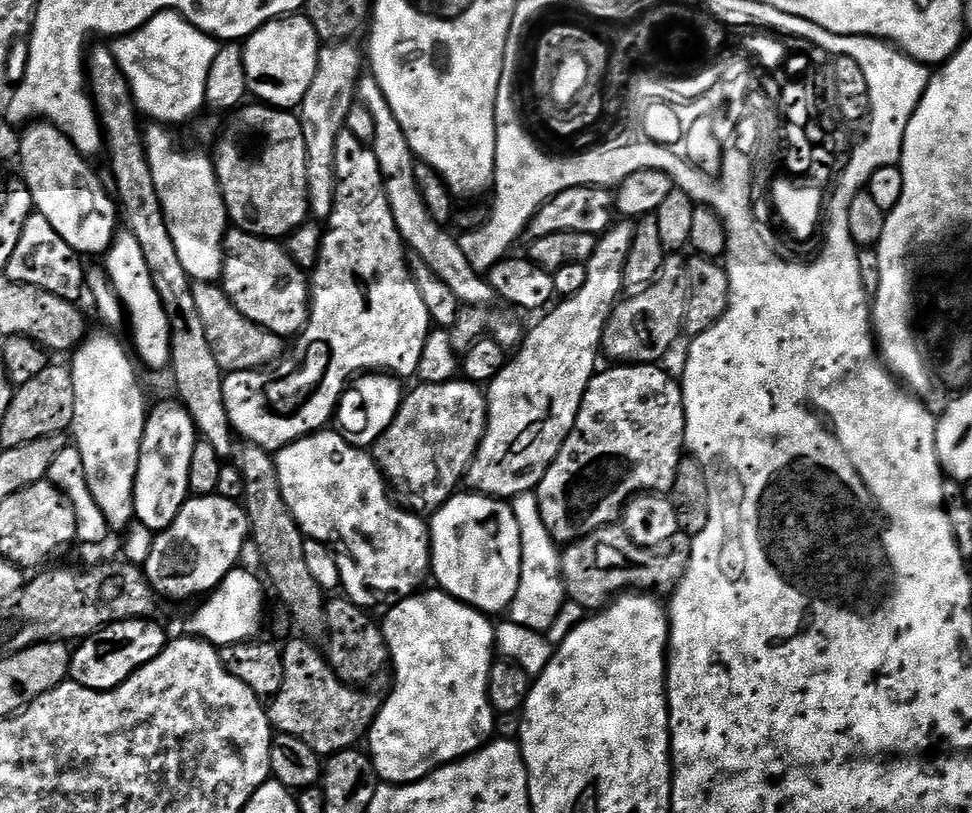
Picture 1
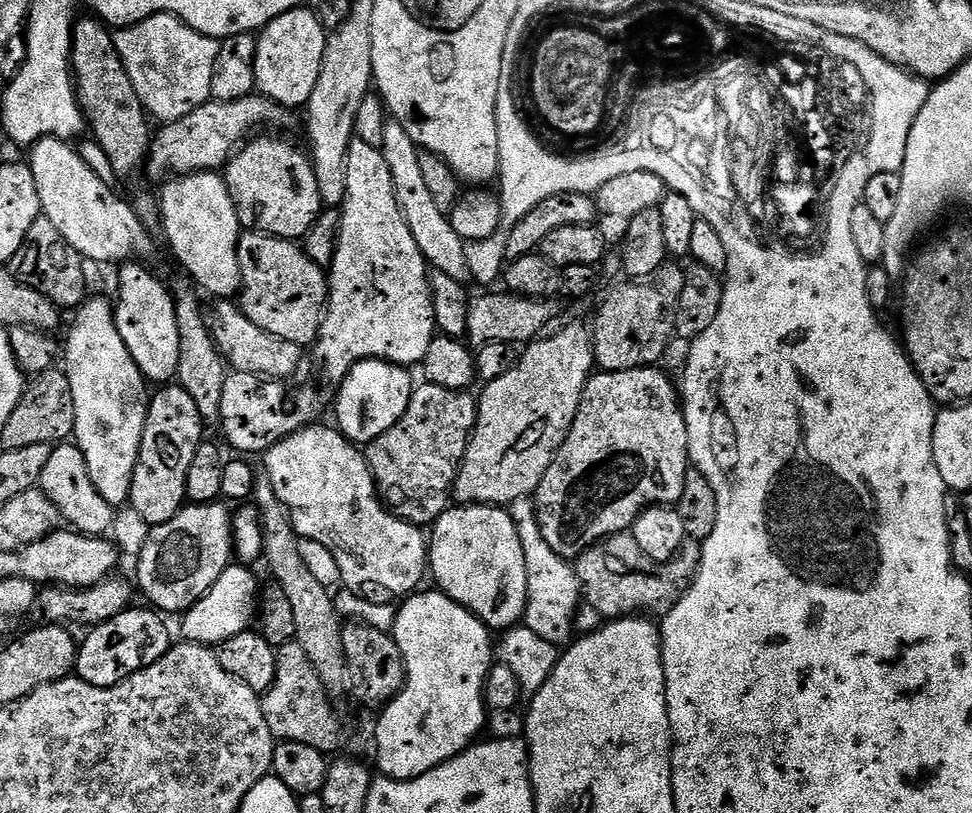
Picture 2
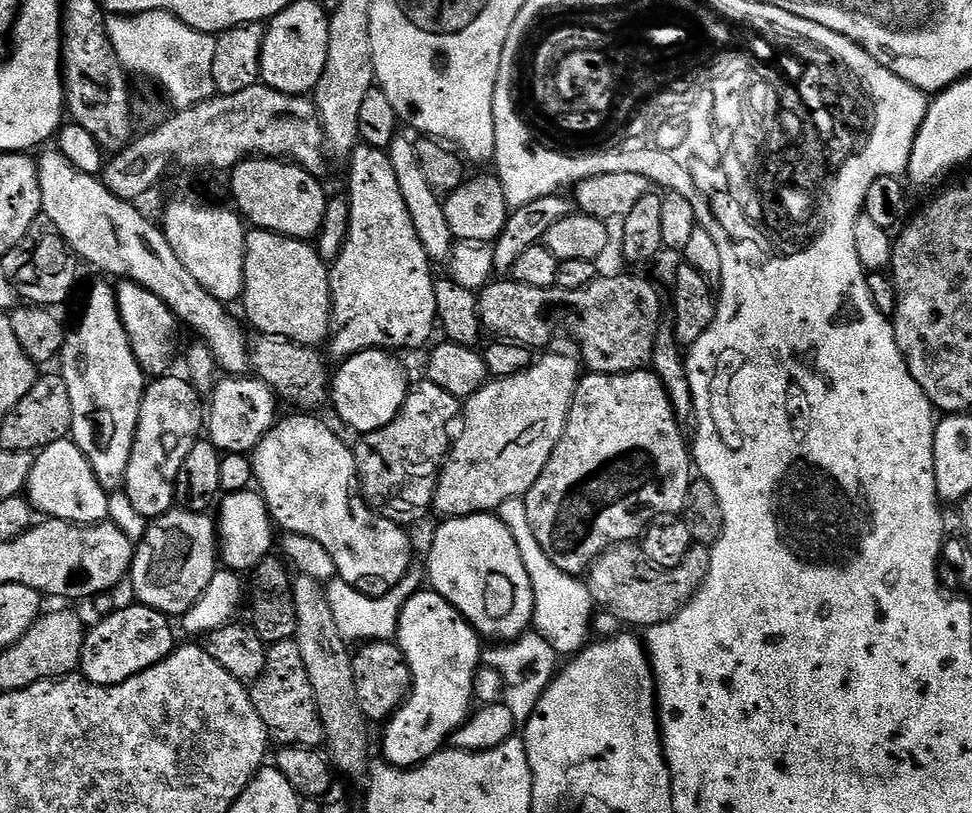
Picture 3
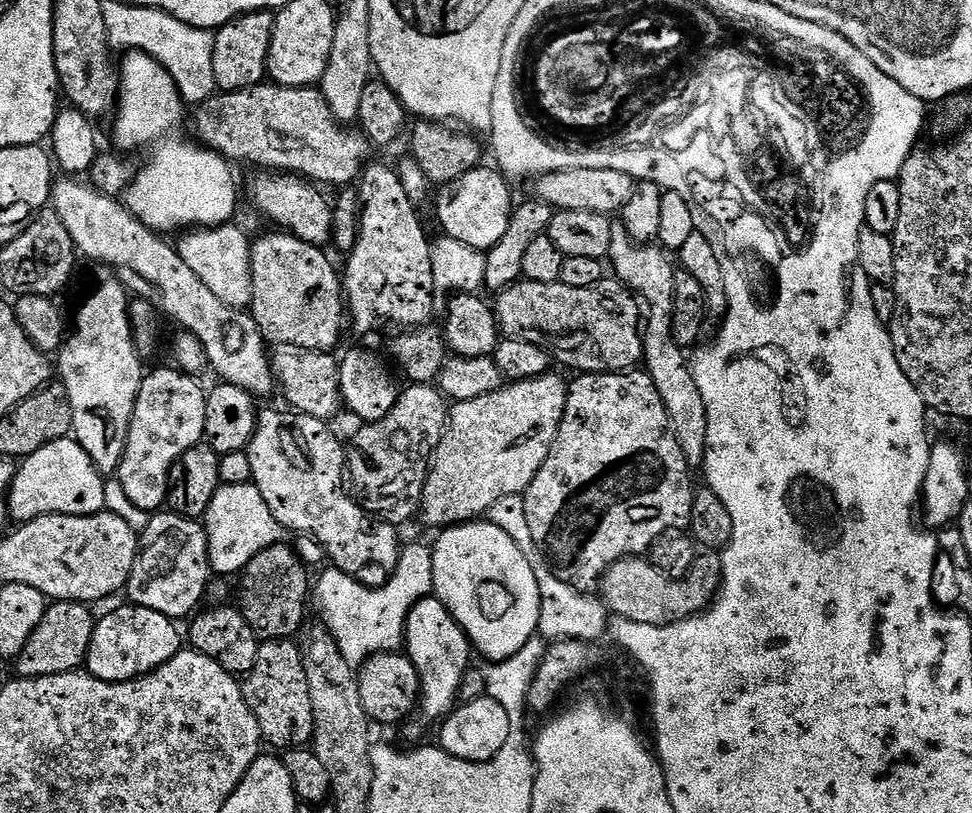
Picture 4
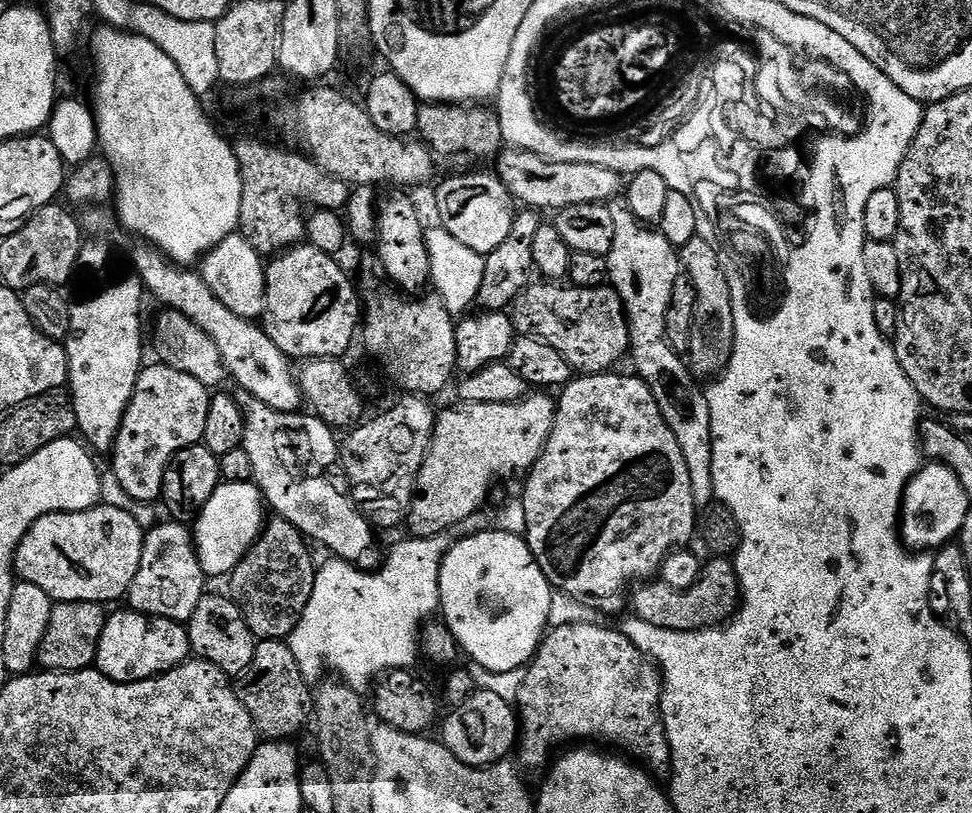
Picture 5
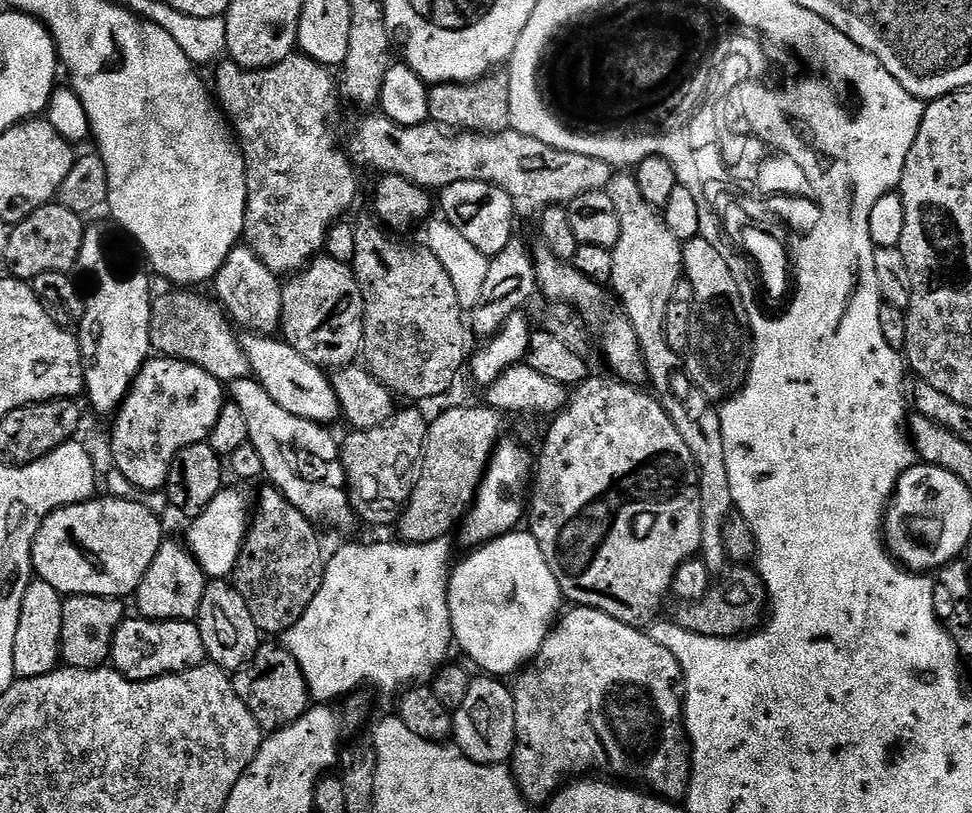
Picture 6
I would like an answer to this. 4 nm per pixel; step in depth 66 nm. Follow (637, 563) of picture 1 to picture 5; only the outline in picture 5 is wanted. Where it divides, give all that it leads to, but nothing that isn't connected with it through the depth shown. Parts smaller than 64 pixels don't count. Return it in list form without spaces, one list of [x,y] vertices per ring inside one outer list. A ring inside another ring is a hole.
[[[728,558],[710,560],[712,561],[709,564],[707,561],[701,567],[700,579],[689,588],[683,590],[671,588],[669,584],[663,582],[641,583],[630,596],[630,608],[636,611],[633,612],[635,619],[645,620],[654,626],[662,626],[662,630],[679,632],[700,632],[703,628],[719,628],[729,623],[742,603],[736,566]]]

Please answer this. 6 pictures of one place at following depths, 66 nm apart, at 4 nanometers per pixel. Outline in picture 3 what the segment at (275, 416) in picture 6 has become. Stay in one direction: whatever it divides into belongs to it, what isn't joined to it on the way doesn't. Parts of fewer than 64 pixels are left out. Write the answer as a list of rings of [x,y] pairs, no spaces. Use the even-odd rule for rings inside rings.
[[[296,414],[300,416],[292,416],[289,420],[281,419],[270,429],[270,431],[261,439],[261,442],[251,453],[252,470],[254,474],[254,484],[260,495],[264,497],[265,503],[268,505],[268,513],[273,521],[288,534],[305,536],[306,538],[314,538],[314,542],[321,544],[330,558],[334,558],[334,566],[336,567],[336,575],[339,579],[345,580],[347,584],[353,584],[356,591],[366,594],[367,596],[385,596],[391,588],[397,588],[402,582],[402,578],[413,567],[412,564],[412,540],[407,536],[408,532],[394,521],[387,520],[384,516],[377,514],[372,510],[363,495],[358,494],[358,473],[356,470],[356,453],[351,447],[348,448],[323,424],[320,420],[315,420],[312,414]]]

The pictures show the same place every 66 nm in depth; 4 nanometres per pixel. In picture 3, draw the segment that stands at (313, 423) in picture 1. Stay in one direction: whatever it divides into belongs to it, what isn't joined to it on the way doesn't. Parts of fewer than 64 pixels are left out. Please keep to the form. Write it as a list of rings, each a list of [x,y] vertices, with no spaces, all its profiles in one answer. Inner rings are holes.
[[[359,143],[352,151],[347,161],[348,167],[348,192],[346,199],[349,205],[349,230],[345,239],[344,248],[330,268],[330,279],[332,282],[332,314],[334,317],[334,331],[330,336],[332,352],[338,358],[345,358],[358,354],[359,351],[380,348],[387,350],[398,350],[396,348],[420,348],[432,336],[432,327],[438,324],[438,297],[436,294],[436,280],[432,276],[433,261],[428,259],[426,250],[418,238],[418,230],[414,230],[414,222],[410,218],[410,210],[406,210],[406,198],[402,198],[402,190],[398,190],[398,177],[394,174],[394,166],[390,166],[390,158],[387,151],[382,148],[371,148],[369,144]],[[217,379],[216,387],[210,393],[212,405],[206,408],[206,436],[207,439],[223,455],[247,455],[255,451],[261,439],[278,422],[276,416],[277,397],[271,388],[263,382],[243,384],[243,379]]]

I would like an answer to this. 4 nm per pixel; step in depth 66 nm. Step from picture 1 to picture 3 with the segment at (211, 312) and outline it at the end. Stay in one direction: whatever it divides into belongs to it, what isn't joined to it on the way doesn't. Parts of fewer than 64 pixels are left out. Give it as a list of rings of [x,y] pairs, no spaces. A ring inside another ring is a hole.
[[[257,335],[250,344],[250,368],[257,372],[259,379],[272,389],[281,401],[289,400],[300,410],[316,410],[330,400],[330,368],[324,365],[315,347],[282,340],[278,336]]]

